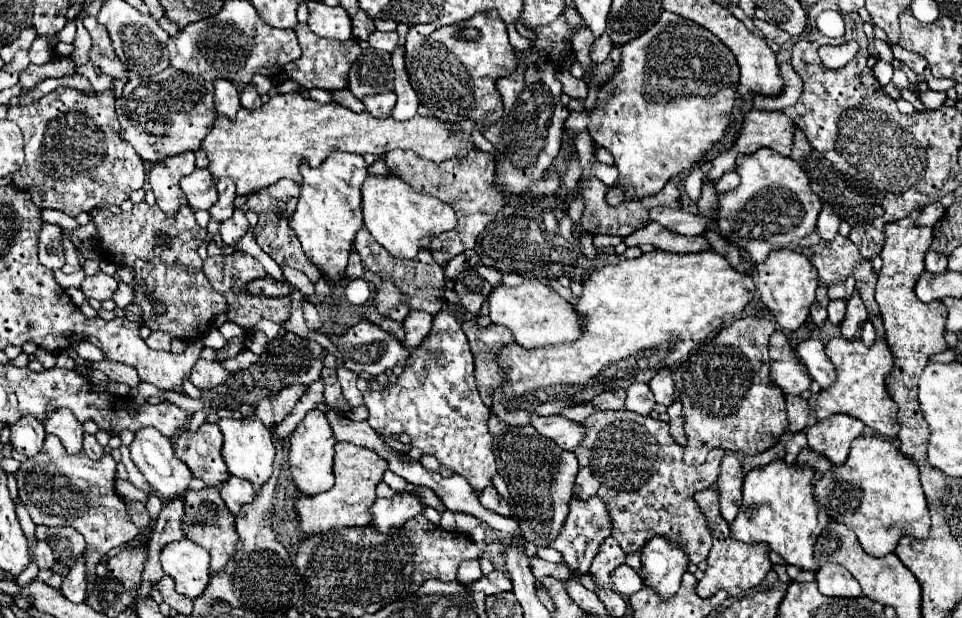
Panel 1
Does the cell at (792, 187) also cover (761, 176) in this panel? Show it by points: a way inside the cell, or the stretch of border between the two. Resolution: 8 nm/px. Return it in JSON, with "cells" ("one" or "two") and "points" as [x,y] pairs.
{"cells":"one","points":[[777,179]]}

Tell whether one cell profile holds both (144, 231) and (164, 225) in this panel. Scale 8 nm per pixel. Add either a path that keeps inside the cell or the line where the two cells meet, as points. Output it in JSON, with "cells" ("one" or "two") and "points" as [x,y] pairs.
{"cells":"one","points":[[152,222]]}

